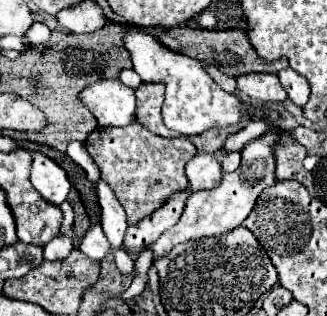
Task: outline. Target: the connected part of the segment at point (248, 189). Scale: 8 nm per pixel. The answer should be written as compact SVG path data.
M266 132L266 134L258 136L256 140L248 142L242 148L242 164L236 172L222 174L222 182L212 190L200 190L200 192L190 194L186 200L184 214L178 220L178 224L174 228L166 230L158 242L148 246L154 250L154 258L166 256L176 244L196 240L202 236L218 236L218 234L224 234L224 232L240 226L252 212L260 192L276 182L274 148L280 144L280 136L282 136L282 132Z

